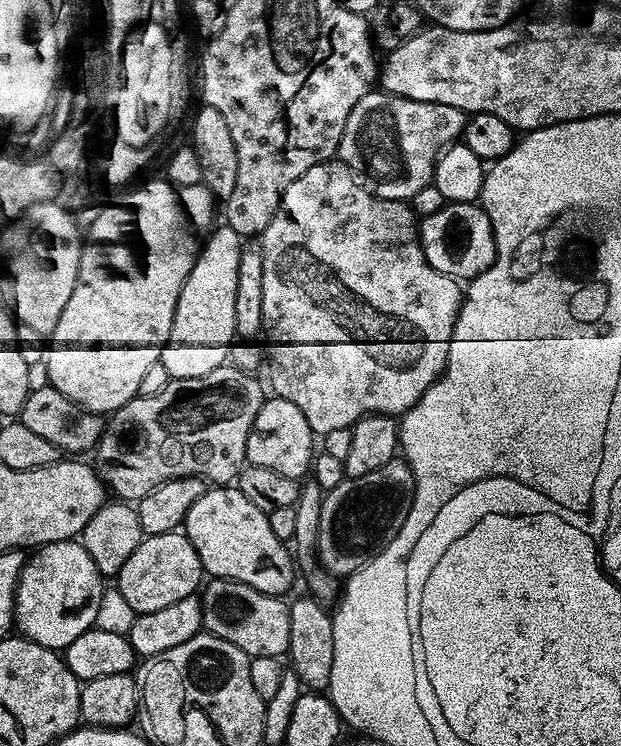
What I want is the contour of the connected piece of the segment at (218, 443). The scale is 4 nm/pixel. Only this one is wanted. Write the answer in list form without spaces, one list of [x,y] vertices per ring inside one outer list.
[[[221,366],[198,378],[169,379],[158,394],[138,395],[126,402],[126,406],[107,417],[104,432],[94,449],[94,467],[105,489],[111,495],[113,492],[117,501],[135,502],[162,482],[179,476],[202,476],[216,486],[235,481],[248,459],[246,438],[250,426],[254,426],[254,418],[258,418],[258,410],[266,399],[256,379],[253,373],[243,372],[238,367]]]

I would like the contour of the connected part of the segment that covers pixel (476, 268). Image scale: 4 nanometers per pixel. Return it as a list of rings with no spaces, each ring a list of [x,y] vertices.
[[[476,202],[445,203],[443,208],[419,221],[418,235],[426,262],[430,262],[434,270],[453,276],[461,282],[470,281],[482,274],[482,270],[489,268],[496,257],[494,230],[491,229],[490,218],[486,218],[486,214]]]

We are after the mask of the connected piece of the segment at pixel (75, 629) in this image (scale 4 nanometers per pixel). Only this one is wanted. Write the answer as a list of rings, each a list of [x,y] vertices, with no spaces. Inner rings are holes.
[[[76,538],[39,545],[31,555],[25,559],[16,583],[15,627],[27,639],[42,646],[66,649],[78,634],[95,625],[98,606],[106,589],[105,577],[100,575],[94,558],[86,554],[83,543]]]

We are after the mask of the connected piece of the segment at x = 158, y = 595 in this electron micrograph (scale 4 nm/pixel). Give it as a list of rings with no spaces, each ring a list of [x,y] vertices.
[[[177,530],[145,536],[138,550],[134,550],[130,558],[126,558],[122,570],[114,577],[114,584],[134,612],[139,614],[162,610],[162,606],[182,602],[182,598],[187,596],[196,596],[205,576],[204,567],[200,564],[194,546],[183,531]]]

